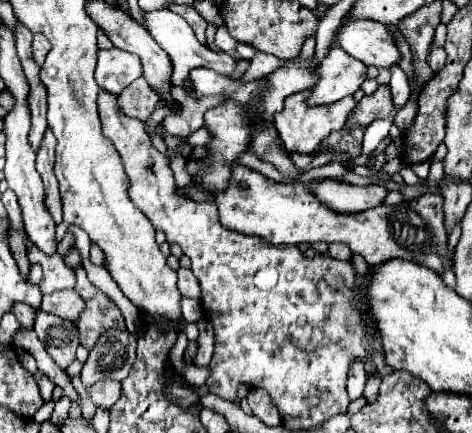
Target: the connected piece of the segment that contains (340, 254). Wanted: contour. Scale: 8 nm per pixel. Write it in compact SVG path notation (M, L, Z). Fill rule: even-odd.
M331 244L328 246L328 252L331 258L335 260L351 260L351 250L347 246L341 246L341 244Z

